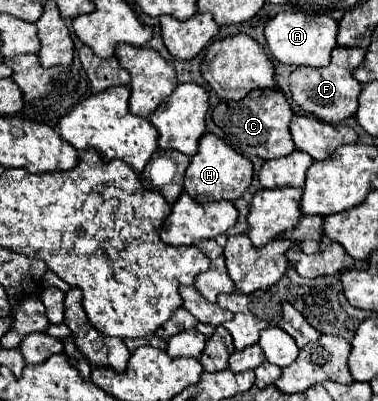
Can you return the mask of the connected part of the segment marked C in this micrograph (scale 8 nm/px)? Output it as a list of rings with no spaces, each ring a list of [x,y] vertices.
[[[253,90],[239,102],[221,100],[211,114],[213,122],[225,132],[225,140],[231,148],[245,156],[259,156],[263,160],[283,158],[295,152],[295,144],[289,134],[293,108],[281,90]]]

